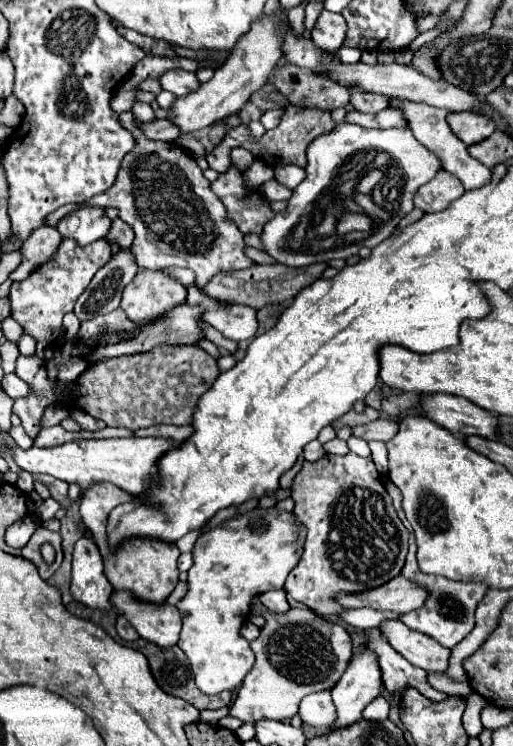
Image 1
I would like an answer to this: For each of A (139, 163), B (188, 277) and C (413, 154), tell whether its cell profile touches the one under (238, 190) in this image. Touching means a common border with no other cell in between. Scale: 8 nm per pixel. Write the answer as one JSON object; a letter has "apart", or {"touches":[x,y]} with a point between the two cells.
{"A":{"touches":[225,209]},"B":"apart","C":{"touches":[266,223]}}

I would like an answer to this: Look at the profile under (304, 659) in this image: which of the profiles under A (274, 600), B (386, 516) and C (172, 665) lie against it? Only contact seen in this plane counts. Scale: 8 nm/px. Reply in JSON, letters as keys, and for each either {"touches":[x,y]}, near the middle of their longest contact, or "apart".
{"A":{"touches":[277,612]},"B":{"touches":[314,612]},"C":{"touches":[232,700]}}

